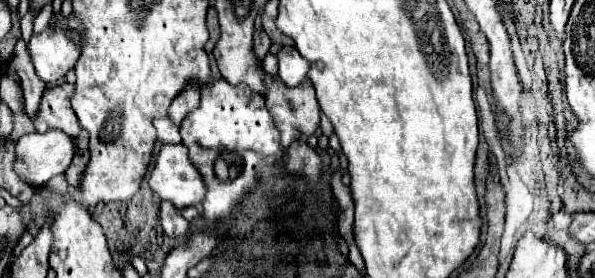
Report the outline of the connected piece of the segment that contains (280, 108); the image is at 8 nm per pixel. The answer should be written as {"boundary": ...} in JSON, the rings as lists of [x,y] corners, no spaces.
{"boundary":[[[266,76],[266,106],[270,110],[270,114],[274,116],[276,128],[280,130],[280,146],[282,152],[288,150],[288,146],[292,142],[298,140],[298,136],[308,136],[314,134],[320,126],[320,106],[312,88],[312,82],[306,80],[304,84],[300,84],[298,88],[286,88],[286,84],[282,84],[278,78]]]}

